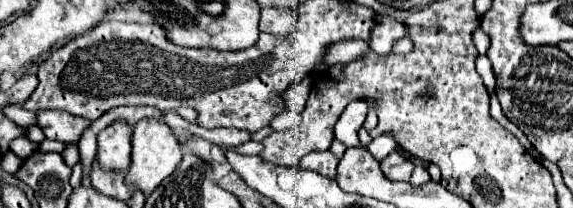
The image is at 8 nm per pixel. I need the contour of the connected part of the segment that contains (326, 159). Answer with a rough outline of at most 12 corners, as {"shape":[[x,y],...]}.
{"shape":[[331,151],[307,155],[307,167],[335,179],[339,159]]}

